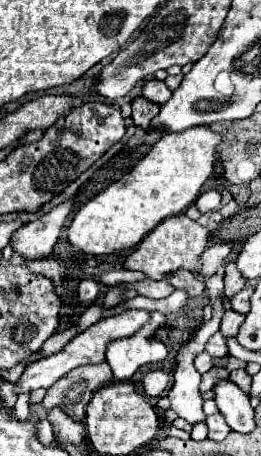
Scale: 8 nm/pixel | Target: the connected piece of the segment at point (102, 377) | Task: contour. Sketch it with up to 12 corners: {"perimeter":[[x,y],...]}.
{"perimeter":[[108,363],[62,375],[44,395],[46,411],[60,407],[84,421],[94,391],[112,381]]}

